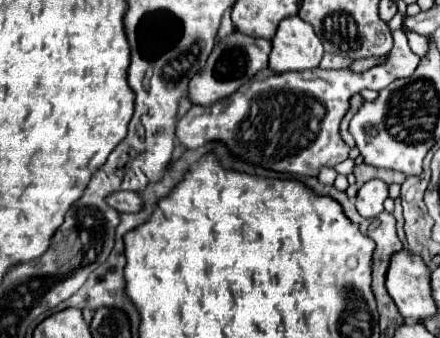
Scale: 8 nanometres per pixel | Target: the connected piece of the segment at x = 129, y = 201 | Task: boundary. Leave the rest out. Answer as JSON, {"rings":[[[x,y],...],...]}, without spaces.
{"rings":[[[131,190],[113,192],[113,194],[109,194],[105,200],[107,200],[109,206],[113,206],[113,208],[119,210],[119,212],[137,212],[137,210],[141,210],[141,206],[143,206],[143,202],[141,202],[141,198],[137,196],[137,192],[131,192]]]}

